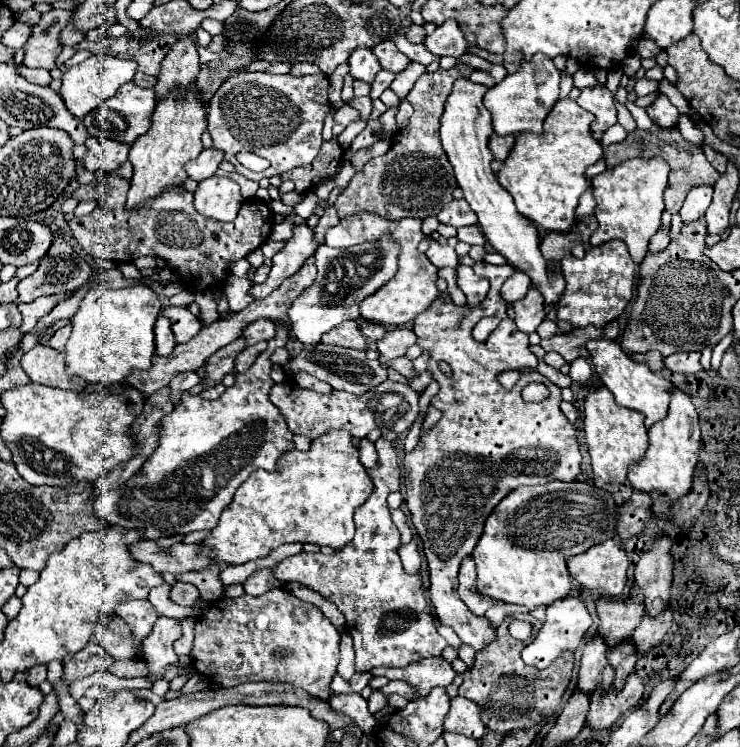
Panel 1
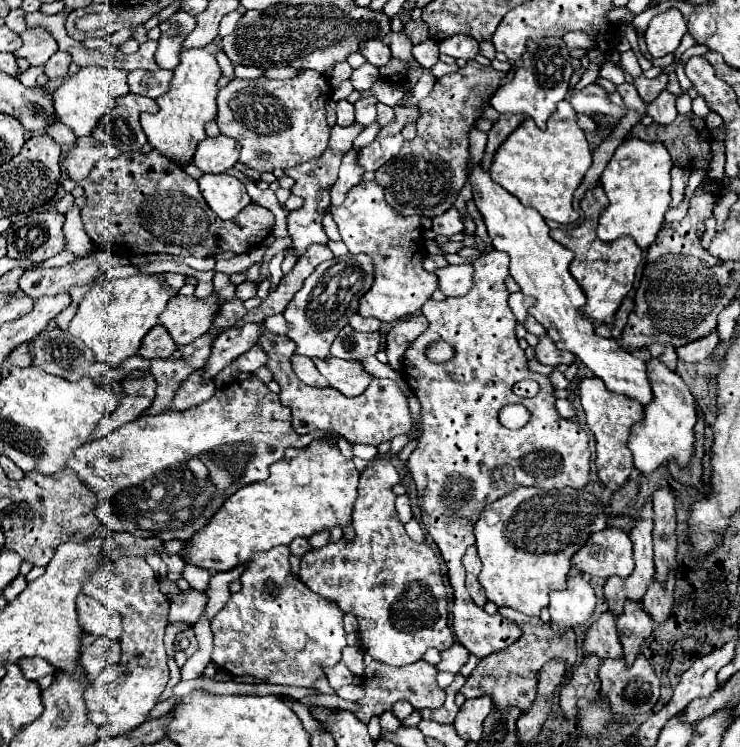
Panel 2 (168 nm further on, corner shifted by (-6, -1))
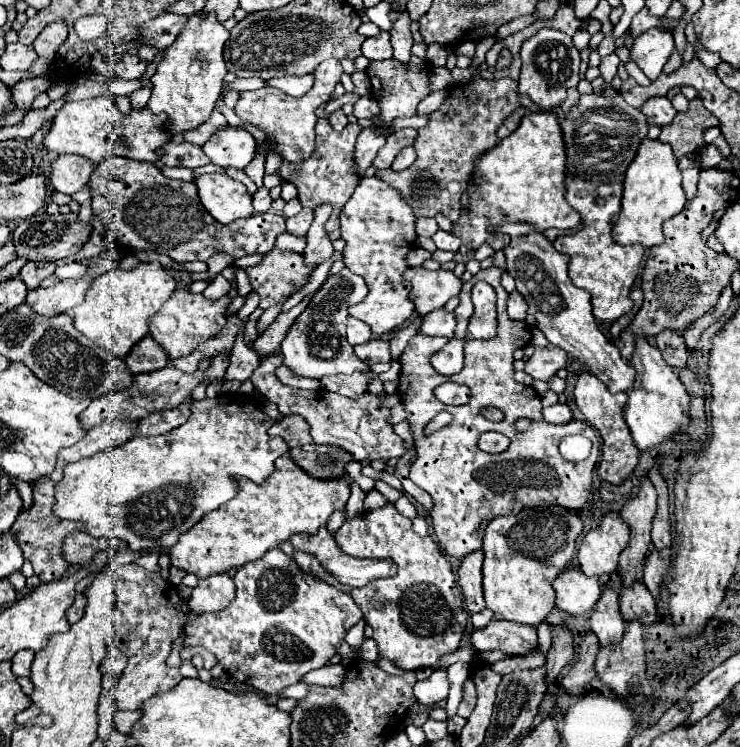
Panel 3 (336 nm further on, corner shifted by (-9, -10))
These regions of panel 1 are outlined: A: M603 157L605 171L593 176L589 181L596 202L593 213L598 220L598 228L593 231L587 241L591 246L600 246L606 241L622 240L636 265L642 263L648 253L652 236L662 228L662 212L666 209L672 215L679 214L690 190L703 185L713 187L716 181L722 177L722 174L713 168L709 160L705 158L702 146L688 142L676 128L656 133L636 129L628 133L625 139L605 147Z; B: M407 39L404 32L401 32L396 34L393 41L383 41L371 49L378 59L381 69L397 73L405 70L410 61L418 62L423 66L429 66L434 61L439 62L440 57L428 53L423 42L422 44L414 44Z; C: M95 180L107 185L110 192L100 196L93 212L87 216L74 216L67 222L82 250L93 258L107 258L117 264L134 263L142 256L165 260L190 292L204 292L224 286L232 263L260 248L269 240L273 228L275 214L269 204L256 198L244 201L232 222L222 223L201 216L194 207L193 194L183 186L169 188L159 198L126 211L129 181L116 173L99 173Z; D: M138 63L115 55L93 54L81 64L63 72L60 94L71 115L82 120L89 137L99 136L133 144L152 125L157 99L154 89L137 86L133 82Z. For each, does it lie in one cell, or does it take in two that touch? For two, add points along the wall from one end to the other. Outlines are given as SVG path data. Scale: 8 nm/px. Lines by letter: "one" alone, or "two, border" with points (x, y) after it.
A: two, border (605, 170), (629, 157), (659, 156), (668, 167), (668, 183), (663, 192), (665, 208)
B: two, border (393, 41), (401, 51), (411, 60)
C: one
D: two, border (132, 81), (124, 83), (110, 97), (80, 118)

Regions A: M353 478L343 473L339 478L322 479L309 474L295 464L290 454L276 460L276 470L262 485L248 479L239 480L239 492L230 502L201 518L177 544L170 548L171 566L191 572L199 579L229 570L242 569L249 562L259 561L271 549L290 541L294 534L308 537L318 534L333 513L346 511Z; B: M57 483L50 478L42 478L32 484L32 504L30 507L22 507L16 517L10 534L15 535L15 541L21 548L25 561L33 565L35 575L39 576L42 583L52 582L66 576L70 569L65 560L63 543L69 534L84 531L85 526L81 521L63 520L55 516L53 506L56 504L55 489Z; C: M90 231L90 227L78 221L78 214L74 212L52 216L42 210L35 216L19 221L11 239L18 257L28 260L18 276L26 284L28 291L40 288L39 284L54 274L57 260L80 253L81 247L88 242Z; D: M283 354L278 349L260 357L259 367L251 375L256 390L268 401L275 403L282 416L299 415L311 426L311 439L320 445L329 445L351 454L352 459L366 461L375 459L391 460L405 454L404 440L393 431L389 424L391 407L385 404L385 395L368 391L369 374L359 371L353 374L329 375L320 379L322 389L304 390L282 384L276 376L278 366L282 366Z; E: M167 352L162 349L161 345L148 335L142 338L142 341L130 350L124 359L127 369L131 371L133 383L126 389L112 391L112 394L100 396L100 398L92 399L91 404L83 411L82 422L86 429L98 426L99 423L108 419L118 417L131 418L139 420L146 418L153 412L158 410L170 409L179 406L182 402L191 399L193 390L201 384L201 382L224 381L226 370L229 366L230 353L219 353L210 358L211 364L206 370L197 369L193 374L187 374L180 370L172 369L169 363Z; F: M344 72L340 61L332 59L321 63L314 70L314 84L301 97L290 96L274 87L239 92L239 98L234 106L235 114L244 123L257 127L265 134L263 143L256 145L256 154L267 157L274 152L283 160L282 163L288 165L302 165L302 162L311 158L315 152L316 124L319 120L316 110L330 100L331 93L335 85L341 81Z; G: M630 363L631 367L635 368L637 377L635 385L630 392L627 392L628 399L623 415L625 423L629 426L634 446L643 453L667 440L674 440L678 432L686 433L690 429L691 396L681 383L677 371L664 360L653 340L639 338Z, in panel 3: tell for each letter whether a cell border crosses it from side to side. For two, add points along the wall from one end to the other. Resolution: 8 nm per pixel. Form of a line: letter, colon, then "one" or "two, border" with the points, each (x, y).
A: one
B: one
C: two, border (28, 261), (42, 261), (55, 262)
D: two, border (322, 389), (351, 398), (357, 398), (368, 391)
E: two, border (168, 365), (150, 371), (132, 375)
F: one
G: one

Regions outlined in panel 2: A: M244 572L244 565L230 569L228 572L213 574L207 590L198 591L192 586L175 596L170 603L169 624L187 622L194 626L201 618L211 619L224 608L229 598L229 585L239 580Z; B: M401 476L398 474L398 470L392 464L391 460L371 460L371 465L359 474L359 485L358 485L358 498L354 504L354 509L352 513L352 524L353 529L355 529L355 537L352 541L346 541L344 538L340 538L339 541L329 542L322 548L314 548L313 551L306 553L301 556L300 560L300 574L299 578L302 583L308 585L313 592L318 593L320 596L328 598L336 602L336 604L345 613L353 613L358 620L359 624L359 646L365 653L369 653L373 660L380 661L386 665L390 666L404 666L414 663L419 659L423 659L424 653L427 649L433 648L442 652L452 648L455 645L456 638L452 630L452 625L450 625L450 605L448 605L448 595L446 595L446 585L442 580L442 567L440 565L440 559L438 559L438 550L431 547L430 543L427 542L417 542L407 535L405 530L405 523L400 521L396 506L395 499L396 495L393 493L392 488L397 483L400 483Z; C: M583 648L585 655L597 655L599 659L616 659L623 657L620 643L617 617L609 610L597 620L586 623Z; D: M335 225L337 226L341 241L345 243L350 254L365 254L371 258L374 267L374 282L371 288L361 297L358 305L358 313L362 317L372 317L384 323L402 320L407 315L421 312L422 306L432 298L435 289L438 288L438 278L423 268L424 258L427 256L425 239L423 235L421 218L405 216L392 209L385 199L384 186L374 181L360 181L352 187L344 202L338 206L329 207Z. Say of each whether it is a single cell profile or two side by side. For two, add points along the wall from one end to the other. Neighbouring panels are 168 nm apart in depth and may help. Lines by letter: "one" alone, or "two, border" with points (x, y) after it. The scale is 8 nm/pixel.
A: two, border (207, 590), (208, 598), (205, 607), (200, 613), (202, 616)
B: one
C: one
D: one

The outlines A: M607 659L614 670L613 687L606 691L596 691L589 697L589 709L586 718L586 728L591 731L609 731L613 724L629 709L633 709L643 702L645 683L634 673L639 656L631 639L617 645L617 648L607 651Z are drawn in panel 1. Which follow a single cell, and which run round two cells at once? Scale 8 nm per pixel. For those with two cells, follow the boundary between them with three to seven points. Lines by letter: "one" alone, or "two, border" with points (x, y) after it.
A: two, border (633, 673), (625, 679), (619, 689), (617, 690), (612, 687)

